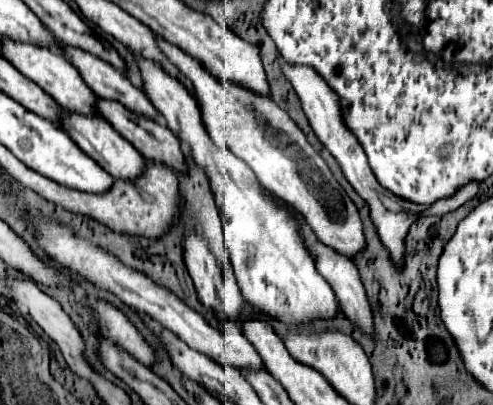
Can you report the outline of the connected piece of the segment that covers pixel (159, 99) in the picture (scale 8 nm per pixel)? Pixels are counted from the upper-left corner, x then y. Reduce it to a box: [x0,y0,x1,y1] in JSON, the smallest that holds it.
[129,51,337,325]

